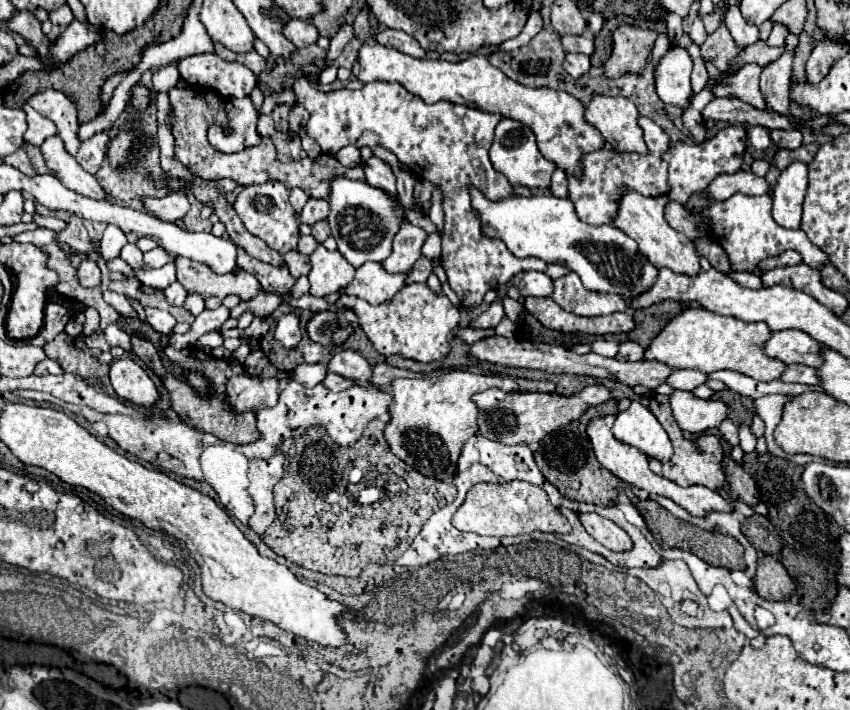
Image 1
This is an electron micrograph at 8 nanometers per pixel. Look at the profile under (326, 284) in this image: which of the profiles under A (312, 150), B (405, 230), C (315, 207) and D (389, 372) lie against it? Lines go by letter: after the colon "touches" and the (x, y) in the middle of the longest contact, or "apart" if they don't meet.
A: apart
B: apart
C: apart
D: apart

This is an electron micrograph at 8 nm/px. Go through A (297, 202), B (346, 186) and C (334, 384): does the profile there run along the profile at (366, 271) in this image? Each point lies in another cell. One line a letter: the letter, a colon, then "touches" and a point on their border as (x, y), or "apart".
A: apart
B: touches (368, 261)
C: apart

